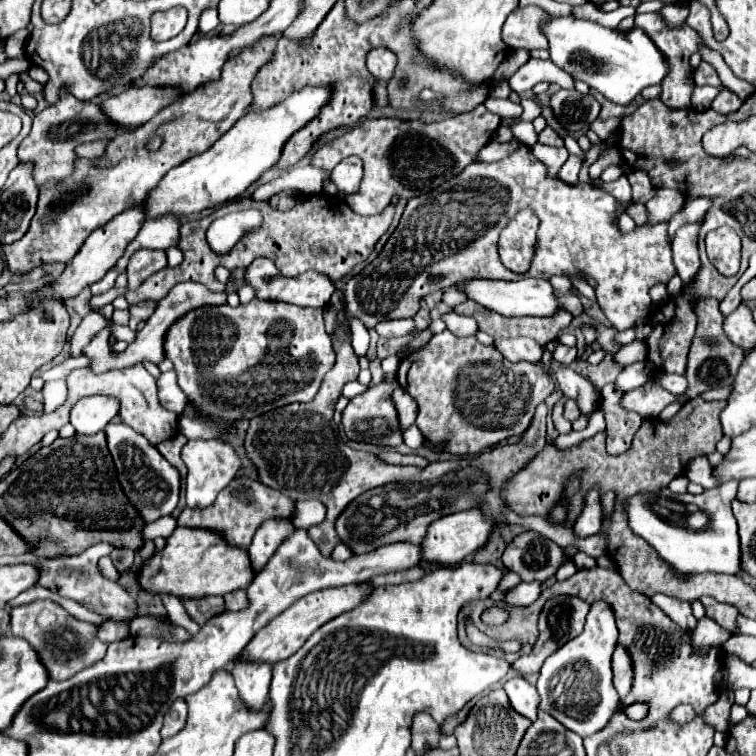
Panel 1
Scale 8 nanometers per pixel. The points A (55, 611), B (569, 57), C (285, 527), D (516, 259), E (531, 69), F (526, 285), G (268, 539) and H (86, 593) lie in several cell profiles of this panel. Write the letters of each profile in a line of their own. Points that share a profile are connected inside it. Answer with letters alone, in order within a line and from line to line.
A
B
C G
D
E
F
H

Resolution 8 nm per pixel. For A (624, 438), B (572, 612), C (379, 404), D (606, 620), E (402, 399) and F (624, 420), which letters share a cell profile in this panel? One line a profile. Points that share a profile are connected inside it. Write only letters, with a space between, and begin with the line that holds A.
A F
B
C
D
E

